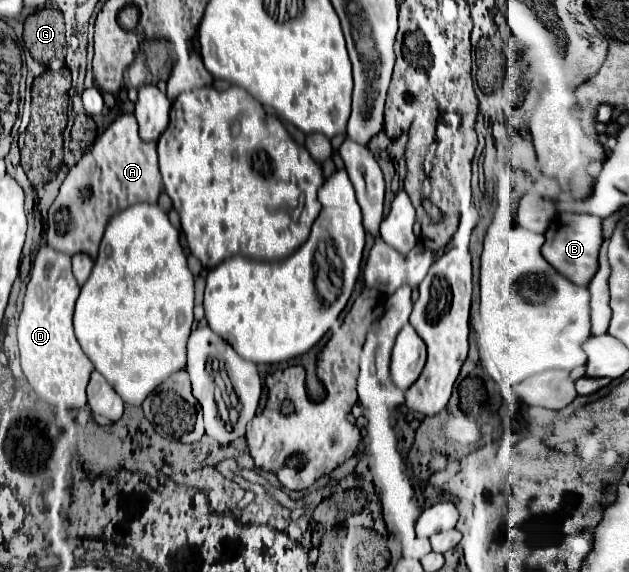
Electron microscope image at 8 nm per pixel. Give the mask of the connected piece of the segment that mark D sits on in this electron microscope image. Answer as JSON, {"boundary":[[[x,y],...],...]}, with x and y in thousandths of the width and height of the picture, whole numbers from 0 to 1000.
{"boundary":[[[67,430],[57,441],[57,455],[48,472],[48,493],[29,563],[29,605],[41,664],[70,703],[92,713],[137,710],[137,675],[143,650],[149,647],[114,573],[118,528],[124,514],[127,500],[114,479],[111,448]]]}

